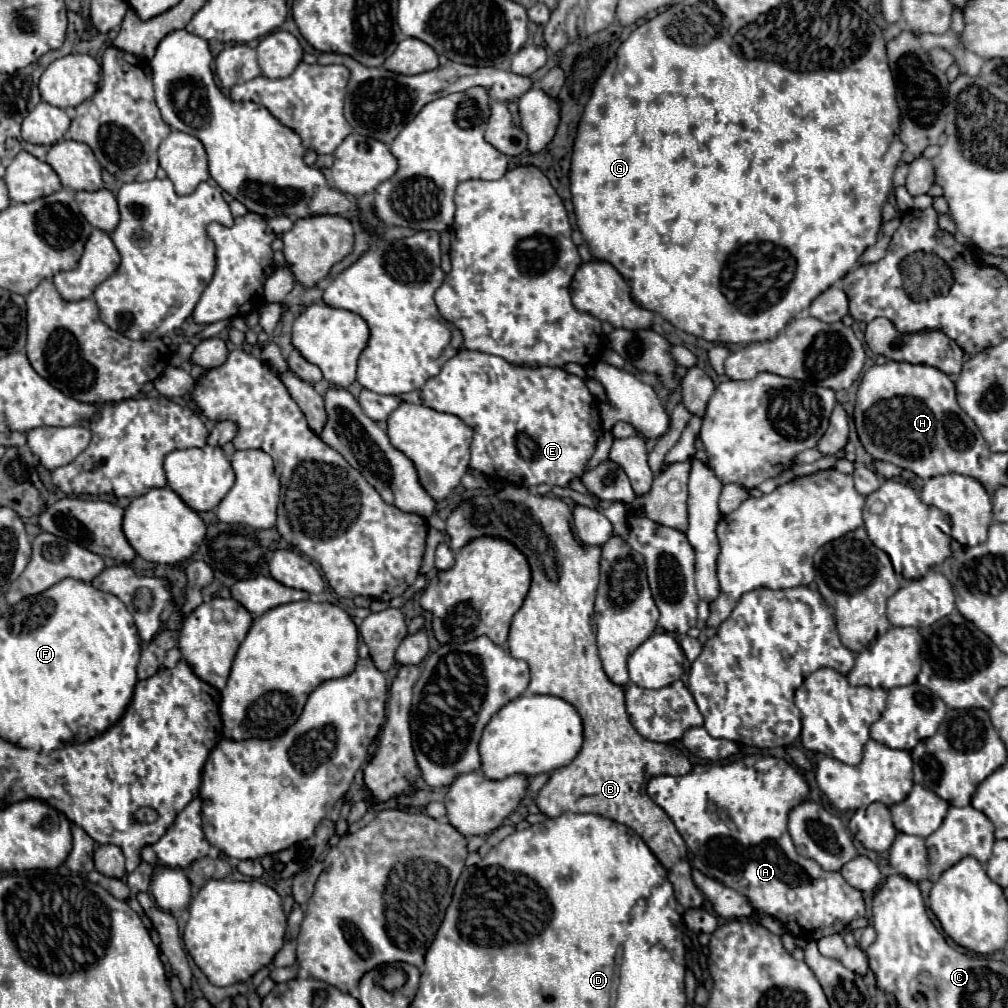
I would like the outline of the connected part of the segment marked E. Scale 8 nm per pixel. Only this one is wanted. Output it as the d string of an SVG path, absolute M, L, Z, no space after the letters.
M461 348L441 368L441 374L429 378L429 382L421 388L421 402L437 412L455 414L473 428L469 468L489 476L493 482L525 488L537 484L567 488L575 476L583 474L585 464L595 450L595 442L603 432L599 412L591 406L595 404L595 398L581 378L563 372L563 368L519 366L499 356L465 348Z

